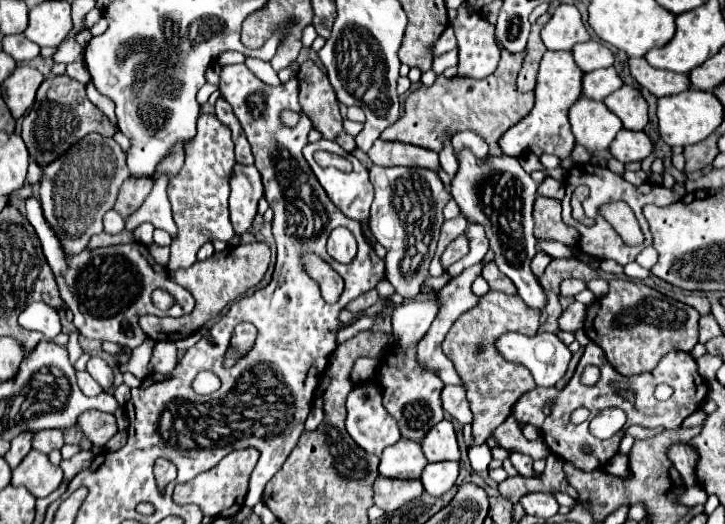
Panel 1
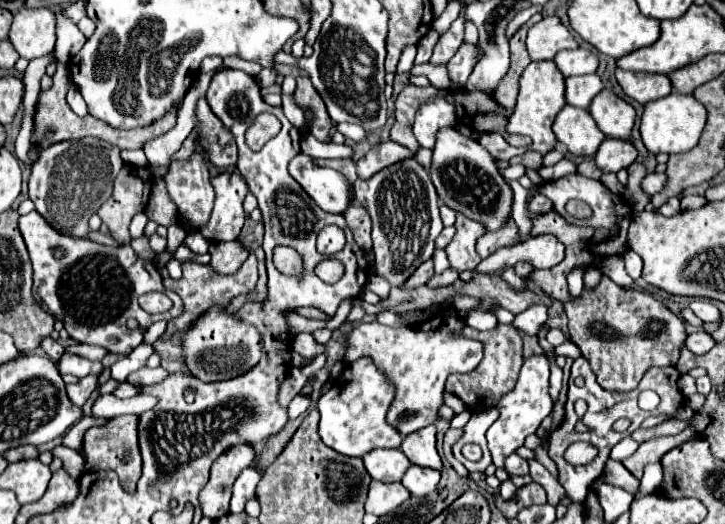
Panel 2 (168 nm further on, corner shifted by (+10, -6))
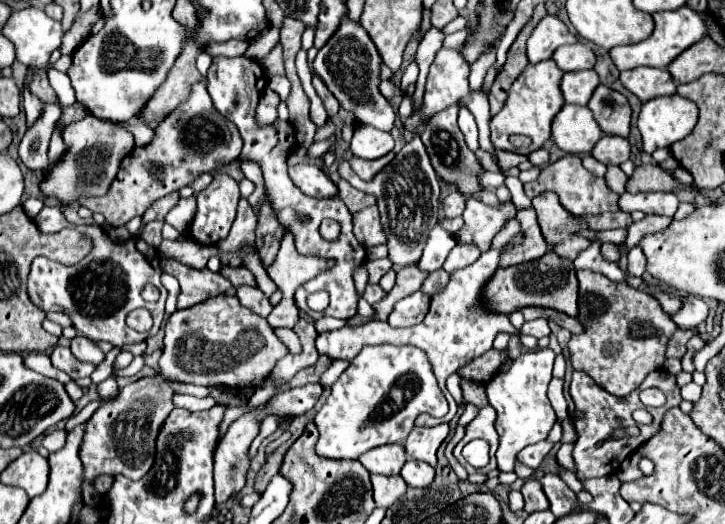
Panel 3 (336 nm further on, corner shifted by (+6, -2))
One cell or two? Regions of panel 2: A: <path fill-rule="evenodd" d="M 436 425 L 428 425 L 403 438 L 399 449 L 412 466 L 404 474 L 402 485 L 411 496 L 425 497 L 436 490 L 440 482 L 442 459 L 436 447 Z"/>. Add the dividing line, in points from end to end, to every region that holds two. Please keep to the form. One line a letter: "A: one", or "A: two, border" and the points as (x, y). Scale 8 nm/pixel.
A: two, border (412, 464), (435, 468), (440, 471)

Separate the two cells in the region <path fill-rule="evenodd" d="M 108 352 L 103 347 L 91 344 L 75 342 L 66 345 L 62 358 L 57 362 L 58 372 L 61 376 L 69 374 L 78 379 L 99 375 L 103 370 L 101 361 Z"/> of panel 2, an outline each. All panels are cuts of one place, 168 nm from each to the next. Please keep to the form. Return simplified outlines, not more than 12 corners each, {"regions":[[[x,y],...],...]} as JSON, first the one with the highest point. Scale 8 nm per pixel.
{"regions":[[[75,342],[65,352],[101,362],[109,351]],[[63,353],[57,362],[61,376],[78,379],[99,375],[99,361]]]}

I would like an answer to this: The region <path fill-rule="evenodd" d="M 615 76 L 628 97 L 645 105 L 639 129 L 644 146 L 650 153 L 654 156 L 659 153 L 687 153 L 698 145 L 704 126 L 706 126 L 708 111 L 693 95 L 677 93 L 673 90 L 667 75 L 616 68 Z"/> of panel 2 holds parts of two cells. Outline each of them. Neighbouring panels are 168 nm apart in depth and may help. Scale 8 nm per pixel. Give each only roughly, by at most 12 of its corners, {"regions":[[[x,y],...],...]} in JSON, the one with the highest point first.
{"regions":[[[616,68],[624,93],[641,105],[673,92],[667,75]],[[677,93],[644,107],[640,135],[650,153],[687,153],[708,111]]]}

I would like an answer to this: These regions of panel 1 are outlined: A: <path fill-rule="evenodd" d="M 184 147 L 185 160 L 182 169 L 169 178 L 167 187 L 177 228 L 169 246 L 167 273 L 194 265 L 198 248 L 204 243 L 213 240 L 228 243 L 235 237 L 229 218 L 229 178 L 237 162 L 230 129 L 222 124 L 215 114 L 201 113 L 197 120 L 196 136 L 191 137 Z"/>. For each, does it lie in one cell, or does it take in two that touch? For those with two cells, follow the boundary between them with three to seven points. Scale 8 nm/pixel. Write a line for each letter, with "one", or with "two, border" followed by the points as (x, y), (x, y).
A: one

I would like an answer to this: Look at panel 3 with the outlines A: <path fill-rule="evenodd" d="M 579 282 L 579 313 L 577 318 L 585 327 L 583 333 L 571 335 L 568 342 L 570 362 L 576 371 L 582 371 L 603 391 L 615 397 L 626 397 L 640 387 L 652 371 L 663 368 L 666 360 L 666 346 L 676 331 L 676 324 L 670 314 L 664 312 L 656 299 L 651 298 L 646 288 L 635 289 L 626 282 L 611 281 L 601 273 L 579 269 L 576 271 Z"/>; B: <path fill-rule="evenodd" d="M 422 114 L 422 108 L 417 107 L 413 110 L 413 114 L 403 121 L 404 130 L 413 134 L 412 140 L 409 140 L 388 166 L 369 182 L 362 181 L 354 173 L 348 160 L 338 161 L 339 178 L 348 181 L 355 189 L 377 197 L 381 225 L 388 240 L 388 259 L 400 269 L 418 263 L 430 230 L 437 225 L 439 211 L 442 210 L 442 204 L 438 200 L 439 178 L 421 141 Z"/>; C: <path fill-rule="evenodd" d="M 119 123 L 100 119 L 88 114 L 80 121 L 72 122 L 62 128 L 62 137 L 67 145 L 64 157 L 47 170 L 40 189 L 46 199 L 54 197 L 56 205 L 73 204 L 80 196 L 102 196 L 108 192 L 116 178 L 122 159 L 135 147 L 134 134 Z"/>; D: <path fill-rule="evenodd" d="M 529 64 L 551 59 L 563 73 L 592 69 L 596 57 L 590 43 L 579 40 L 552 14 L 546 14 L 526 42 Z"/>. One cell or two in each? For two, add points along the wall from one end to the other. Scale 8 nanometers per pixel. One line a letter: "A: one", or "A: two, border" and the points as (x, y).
A: one
B: one
C: one
D: two, border (579, 40), (562, 44), (551, 57)

